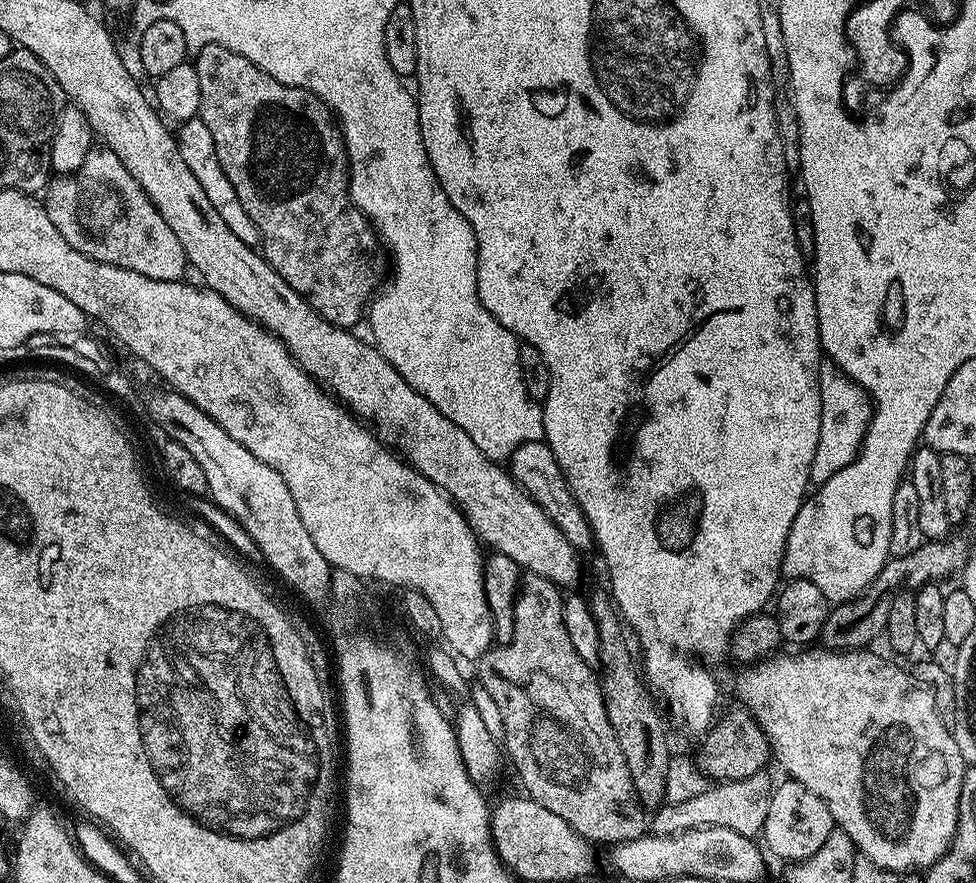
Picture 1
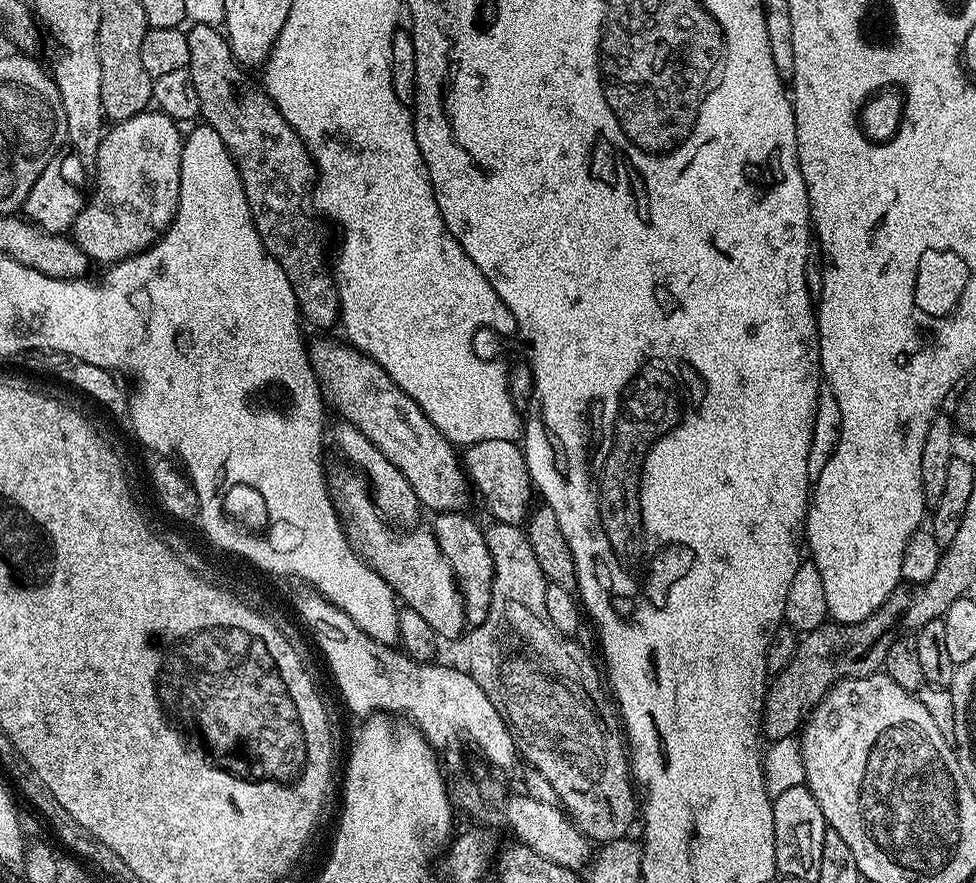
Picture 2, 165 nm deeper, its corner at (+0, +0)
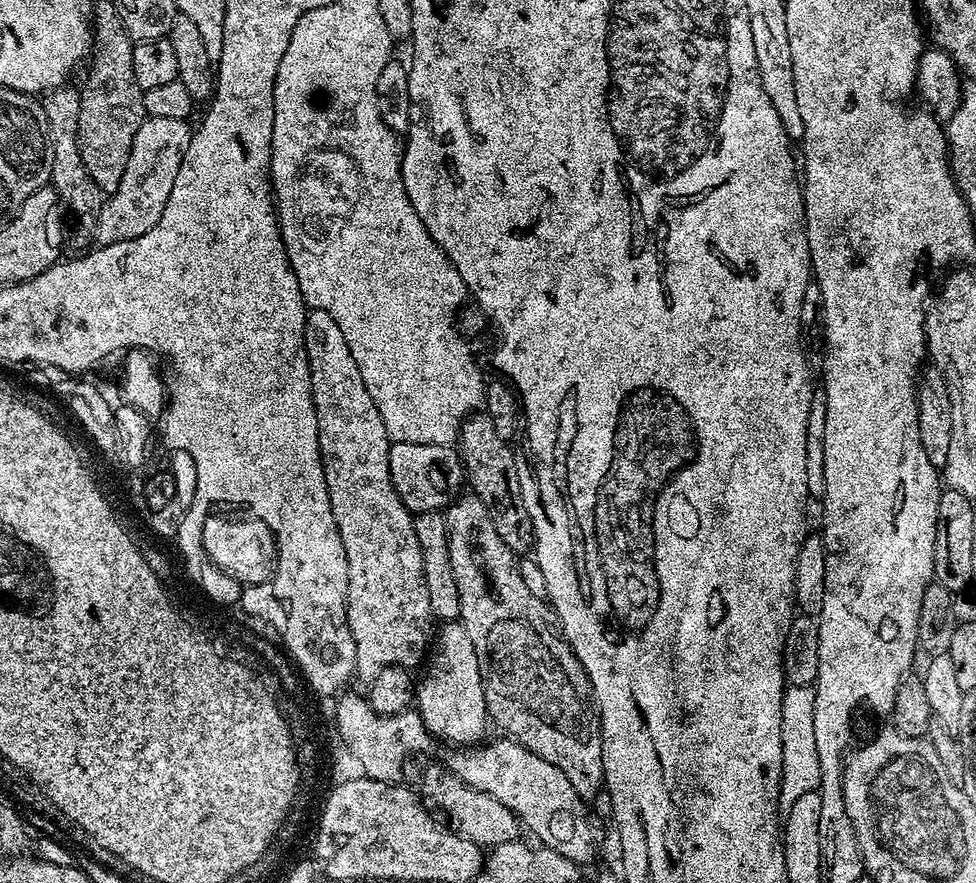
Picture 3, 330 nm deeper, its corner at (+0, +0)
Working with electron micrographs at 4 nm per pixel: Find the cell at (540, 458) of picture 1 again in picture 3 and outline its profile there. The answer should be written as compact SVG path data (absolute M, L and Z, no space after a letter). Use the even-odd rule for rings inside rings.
M392 442L388 445L390 478L398 498L413 514L443 510L461 495L466 477L459 451L450 444Z

